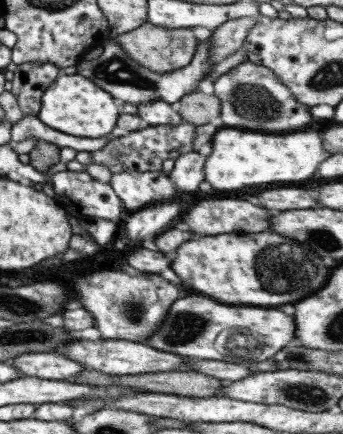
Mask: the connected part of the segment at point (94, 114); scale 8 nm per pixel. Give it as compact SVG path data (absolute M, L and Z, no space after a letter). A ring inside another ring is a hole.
M79 74L60 76L43 92L41 107L36 115L48 125L75 137L98 138L111 134L115 121L121 114L120 104L113 101L113 97L101 87L97 87L90 79Z

